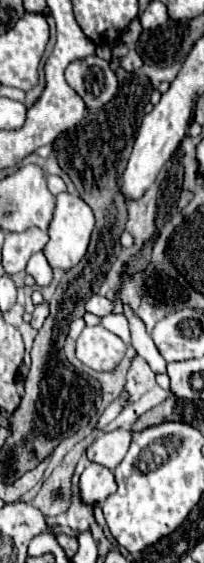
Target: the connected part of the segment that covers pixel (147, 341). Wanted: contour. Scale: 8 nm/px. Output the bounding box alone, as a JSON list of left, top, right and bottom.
[123,303,167,373]

